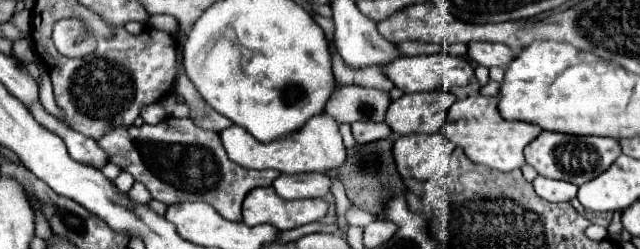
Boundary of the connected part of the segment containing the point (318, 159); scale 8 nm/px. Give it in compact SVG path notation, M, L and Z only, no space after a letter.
M326 113L312 117L310 121L306 121L306 127L290 135L292 137L284 137L272 143L260 143L246 129L238 125L230 125L228 129L220 131L220 139L228 157L246 169L276 169L280 173L312 173L312 171L338 169L346 159L346 147L342 143L338 123Z

